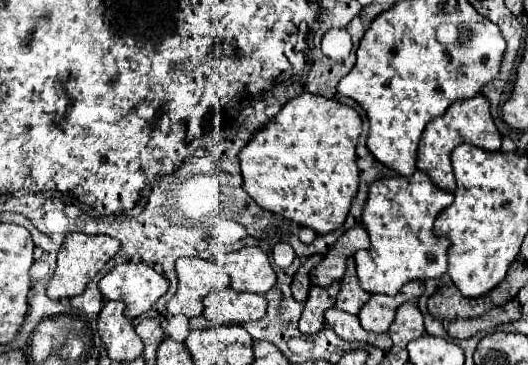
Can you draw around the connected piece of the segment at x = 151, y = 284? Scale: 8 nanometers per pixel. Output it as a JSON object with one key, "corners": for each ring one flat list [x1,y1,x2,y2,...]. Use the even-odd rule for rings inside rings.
{"corners":[[121,263,115,265,99,281,99,291,103,299,123,301,125,315,135,319,149,311,161,295,169,289,165,275,157,273,147,263]]}

